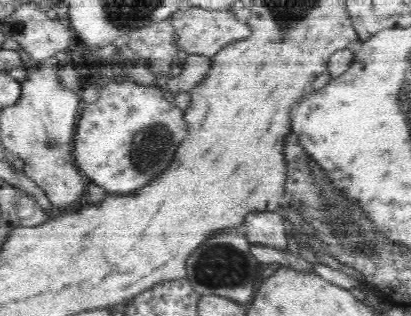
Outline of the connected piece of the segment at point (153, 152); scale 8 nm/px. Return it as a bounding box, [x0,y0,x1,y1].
[73,78,188,194]

